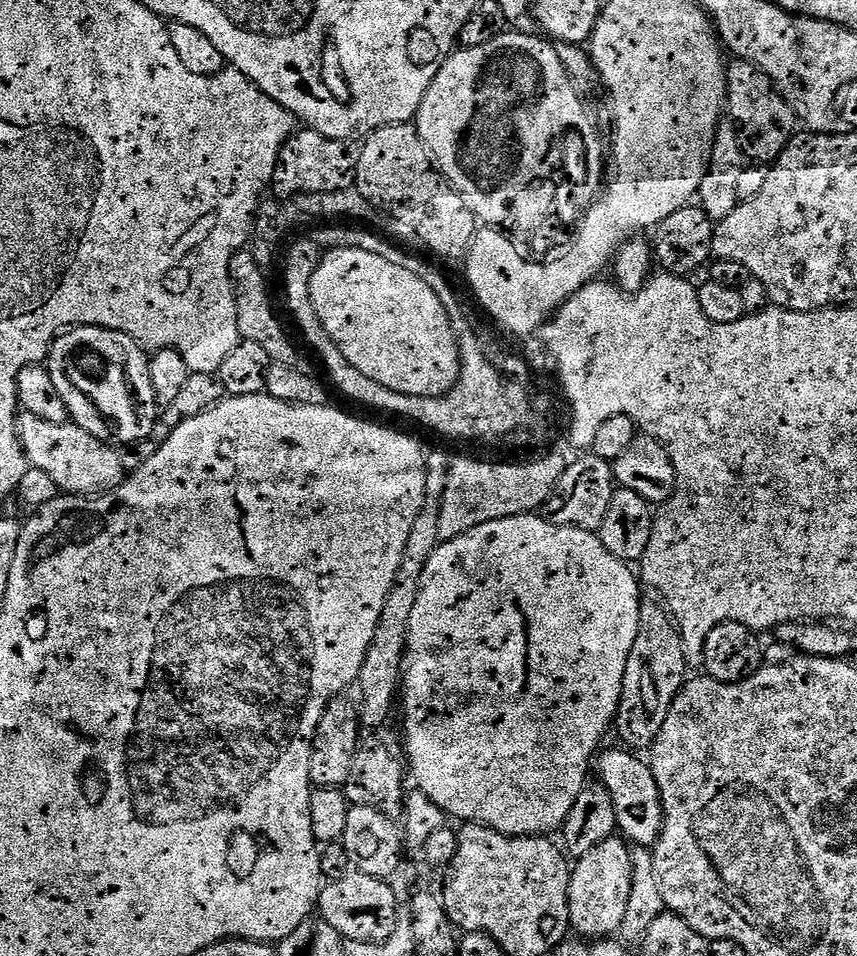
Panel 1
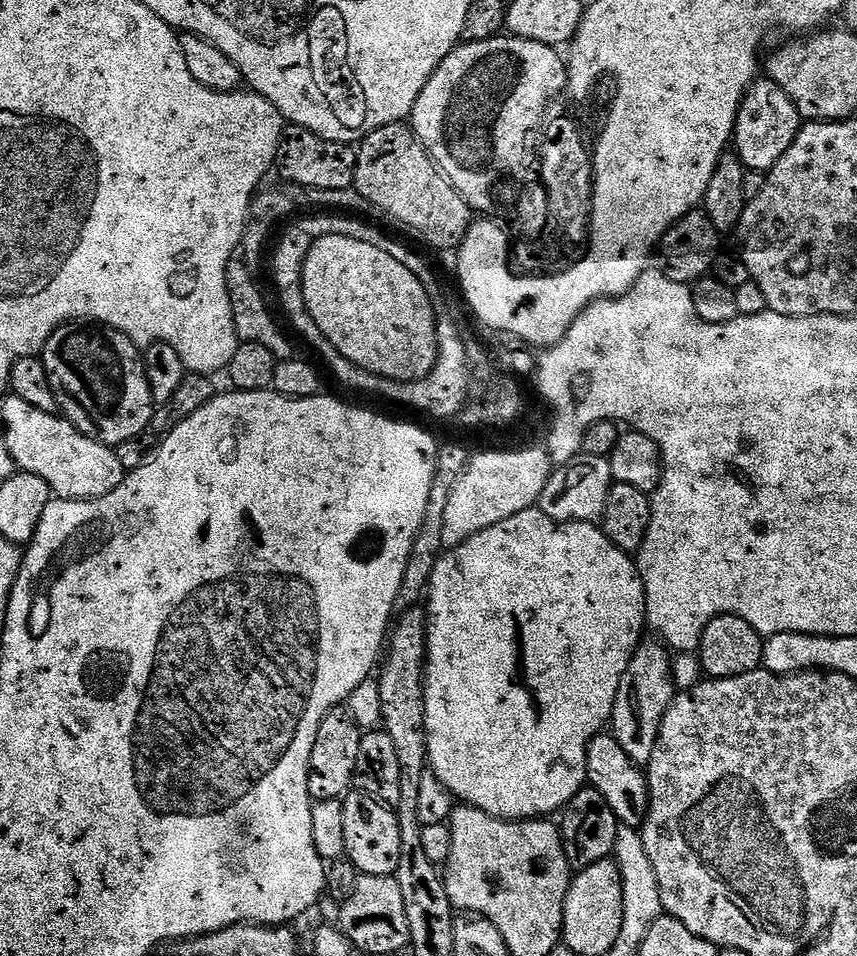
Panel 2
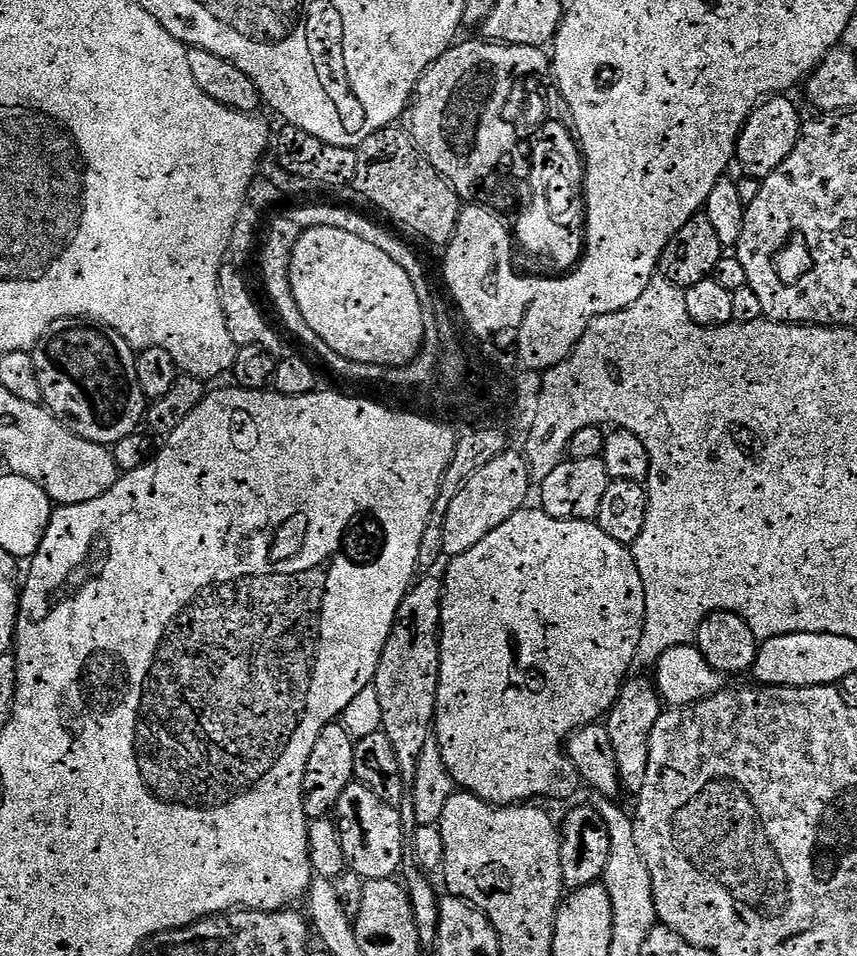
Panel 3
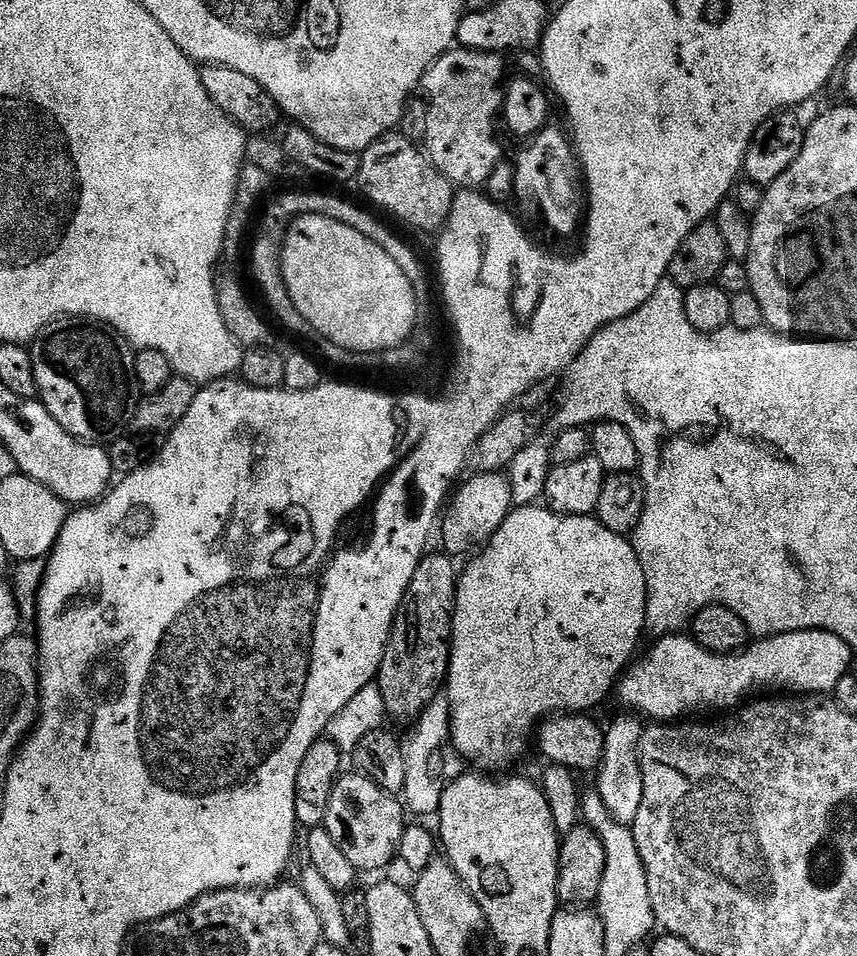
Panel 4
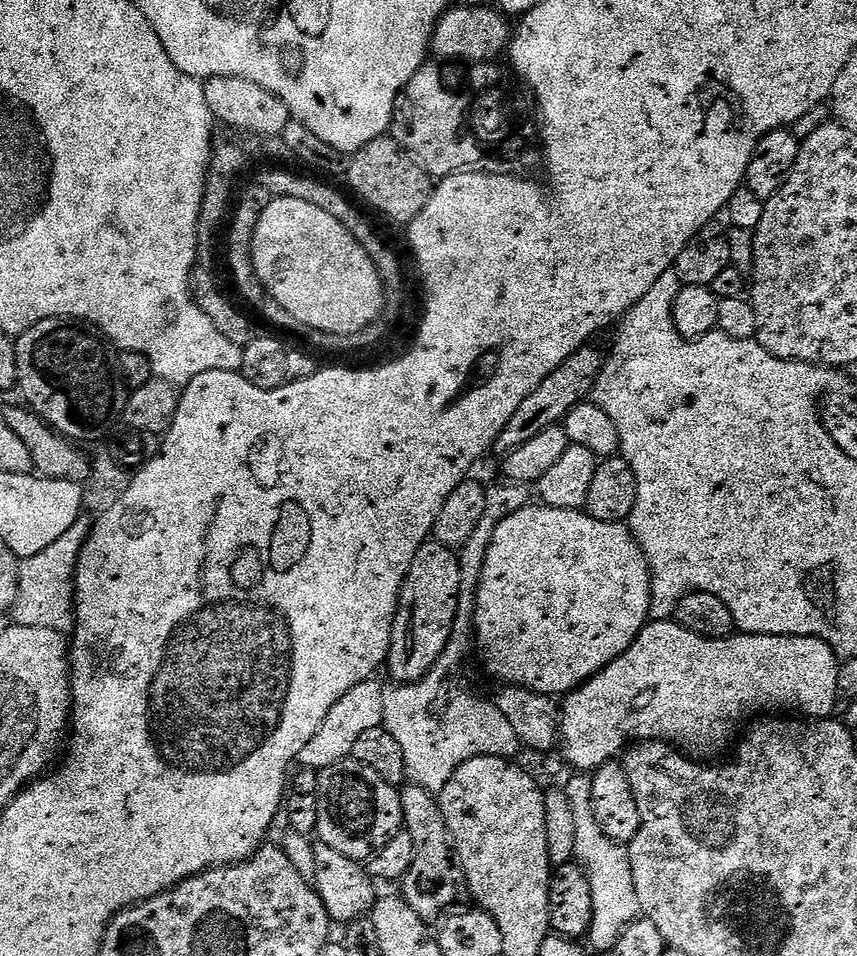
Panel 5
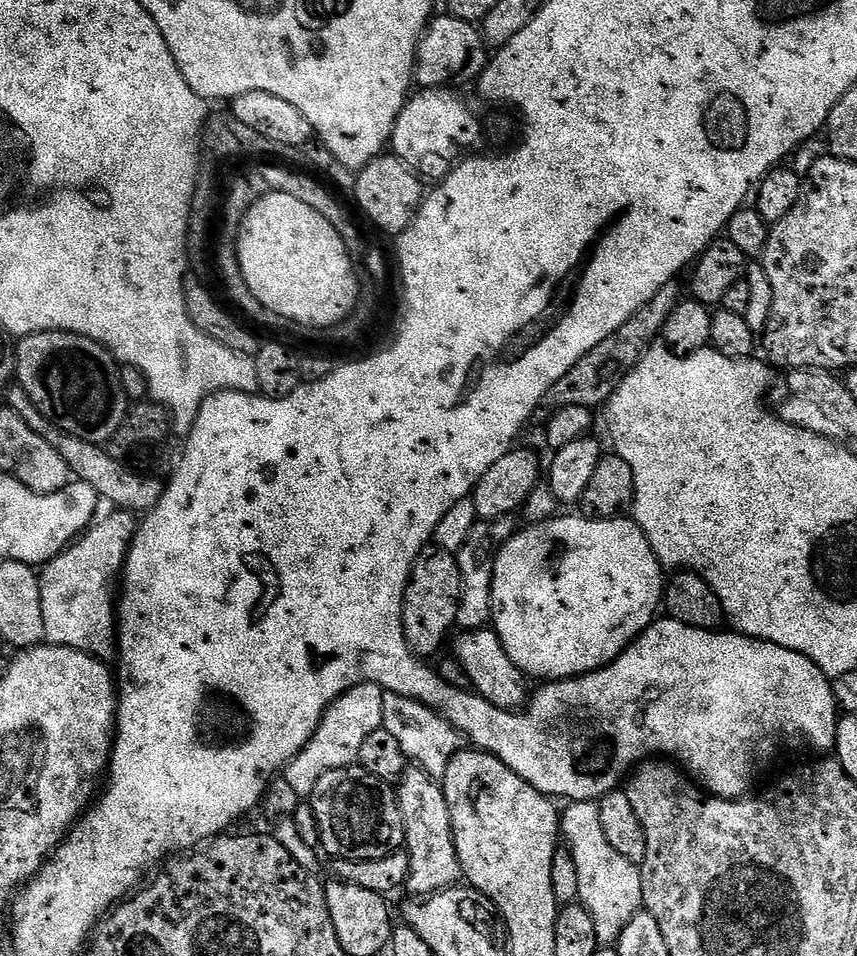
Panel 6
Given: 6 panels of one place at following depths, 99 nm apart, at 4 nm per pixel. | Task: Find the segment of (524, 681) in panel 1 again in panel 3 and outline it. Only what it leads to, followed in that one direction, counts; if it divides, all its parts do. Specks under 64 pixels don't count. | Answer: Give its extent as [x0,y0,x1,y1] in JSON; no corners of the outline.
[434,506,646,806]

